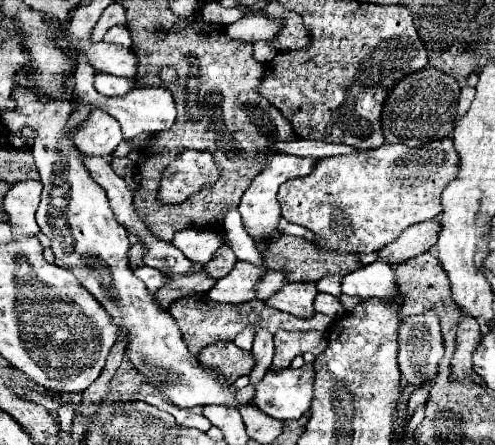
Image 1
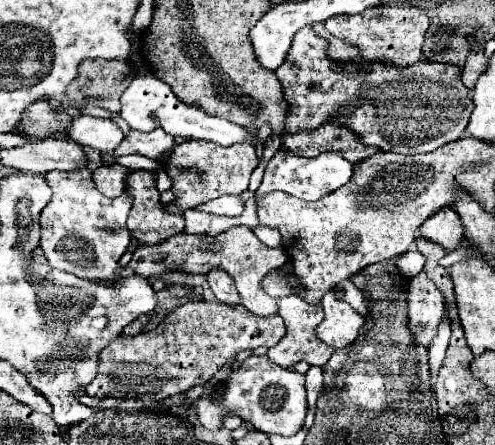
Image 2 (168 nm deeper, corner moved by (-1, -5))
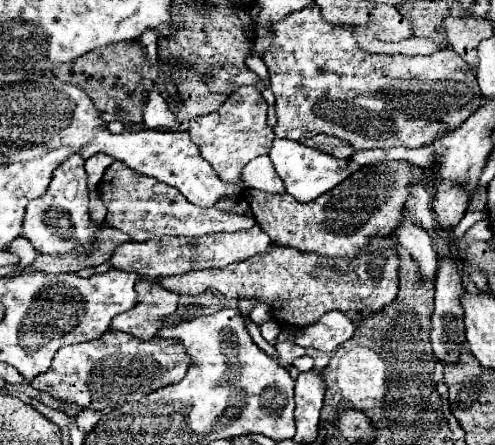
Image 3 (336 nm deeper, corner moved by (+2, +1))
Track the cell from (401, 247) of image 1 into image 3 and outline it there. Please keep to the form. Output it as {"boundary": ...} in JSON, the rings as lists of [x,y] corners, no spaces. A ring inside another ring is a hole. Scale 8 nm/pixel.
{"boundary":[[[438,181],[434,189],[434,201],[432,209],[436,215],[436,221],[440,221],[444,227],[454,227],[464,217],[468,207],[468,193],[456,185],[456,181]]]}

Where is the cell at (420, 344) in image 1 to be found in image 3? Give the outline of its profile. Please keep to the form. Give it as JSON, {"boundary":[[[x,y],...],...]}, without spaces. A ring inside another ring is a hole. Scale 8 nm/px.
{"boundary":[[[404,213],[404,221],[400,223],[400,229],[396,229],[396,237],[398,243],[410,251],[412,259],[420,267],[420,273],[434,281],[434,273],[438,269],[438,255],[434,251],[434,243],[428,231],[420,229],[420,225],[416,225],[408,217],[408,213]]]}

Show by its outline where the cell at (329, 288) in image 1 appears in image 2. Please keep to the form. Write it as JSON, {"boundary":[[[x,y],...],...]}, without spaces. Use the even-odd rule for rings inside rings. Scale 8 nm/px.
{"boundary":[[[333,291],[323,297],[321,305],[325,311],[325,321],[317,327],[319,339],[327,341],[327,345],[333,349],[351,345],[359,335],[363,317],[357,315],[347,303],[343,303]]]}

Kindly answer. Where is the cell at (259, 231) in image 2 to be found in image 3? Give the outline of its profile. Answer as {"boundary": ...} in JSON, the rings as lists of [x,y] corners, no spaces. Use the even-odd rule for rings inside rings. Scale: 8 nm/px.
{"boundary":[[[114,161],[98,183],[98,193],[108,209],[106,225],[128,233],[132,241],[146,241],[152,237],[164,235],[184,235],[184,237],[200,237],[218,231],[244,231],[250,229],[256,221],[246,215],[238,215],[232,211],[218,211],[218,209],[202,209],[184,199],[182,193],[164,185],[152,177],[140,175],[124,163]]]}

